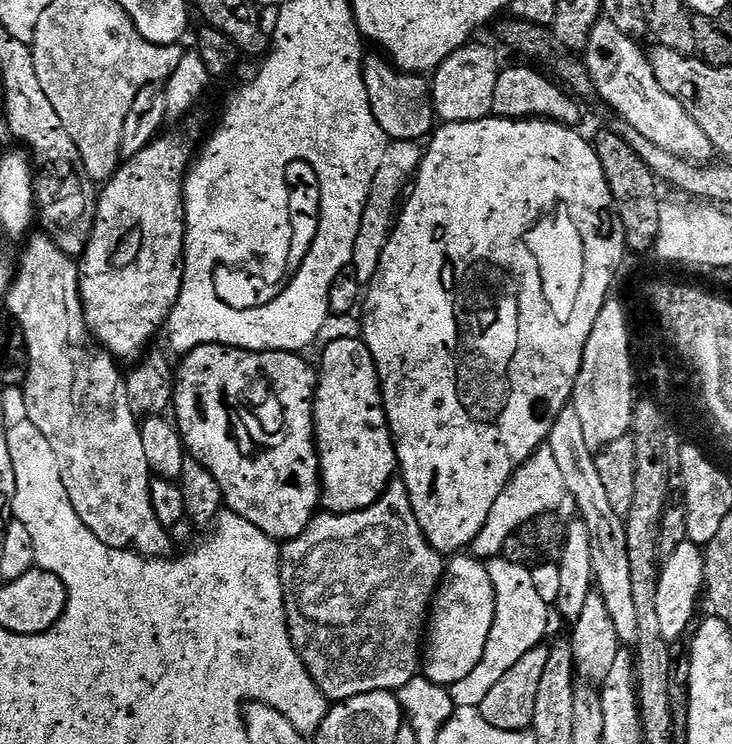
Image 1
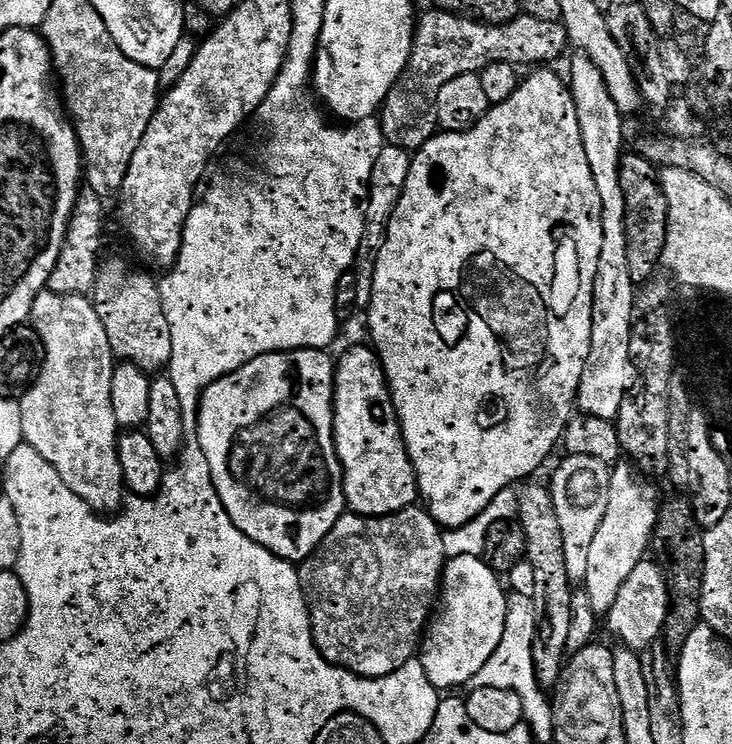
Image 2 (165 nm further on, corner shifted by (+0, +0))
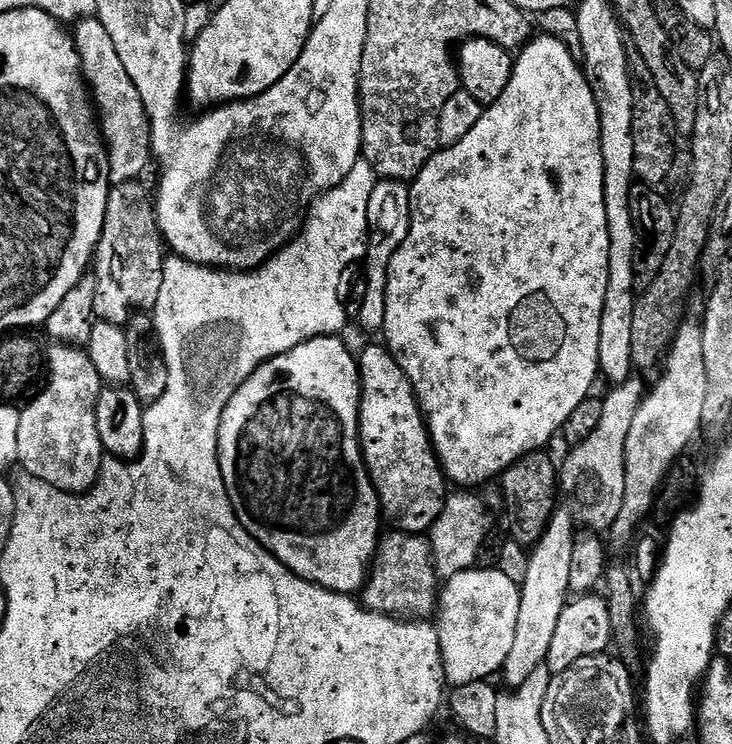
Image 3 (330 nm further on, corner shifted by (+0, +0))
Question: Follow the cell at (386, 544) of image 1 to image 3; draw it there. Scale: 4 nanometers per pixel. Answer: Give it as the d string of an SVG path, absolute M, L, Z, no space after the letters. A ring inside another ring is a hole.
M392 530L376 545L370 575L362 589L362 604L369 612L380 612L389 618L428 618L438 608L438 577L432 567L432 546L423 535Z

